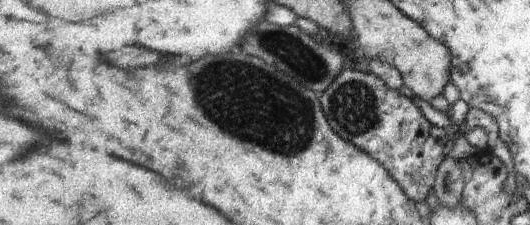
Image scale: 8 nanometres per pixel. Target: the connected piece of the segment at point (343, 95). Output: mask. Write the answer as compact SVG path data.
M350 68L340 72L318 100L336 136L378 160L410 200L418 202L426 198L428 190L434 186L436 170L444 160L442 150L450 138L450 130L428 124L410 98L386 88L376 76Z

